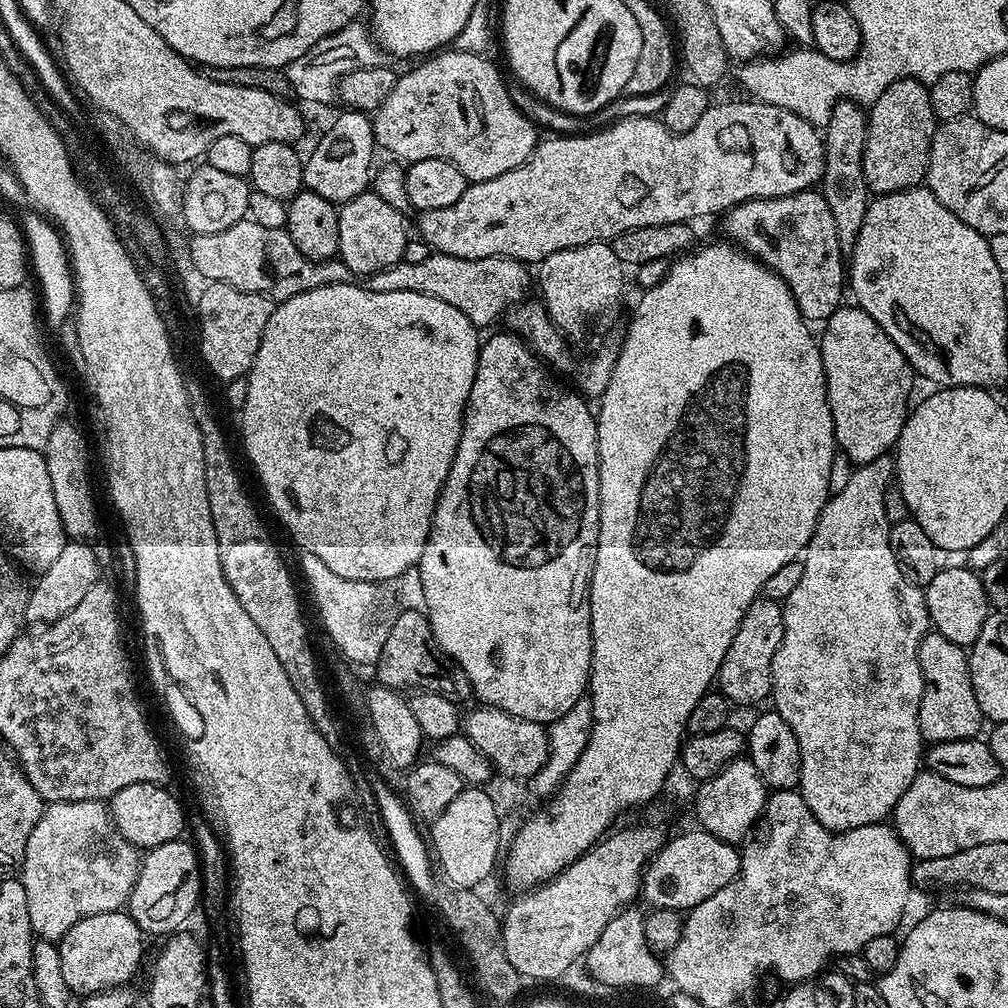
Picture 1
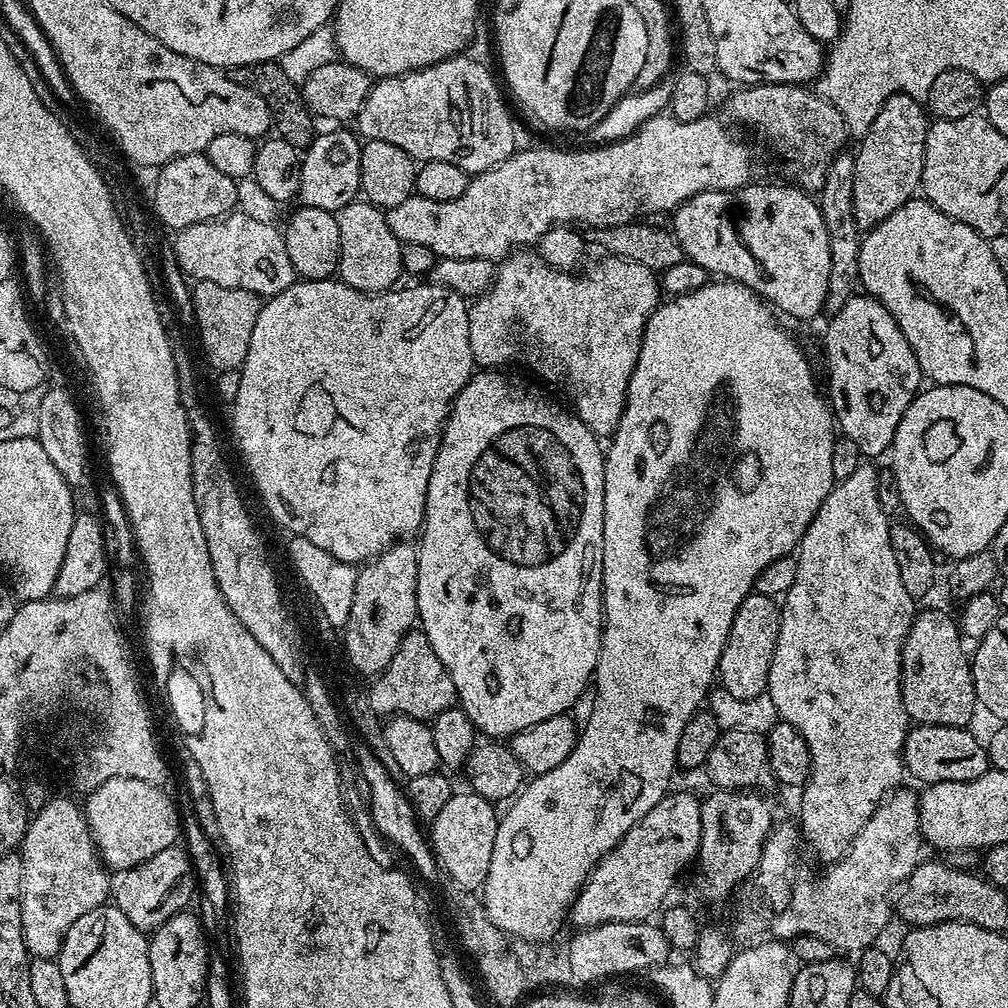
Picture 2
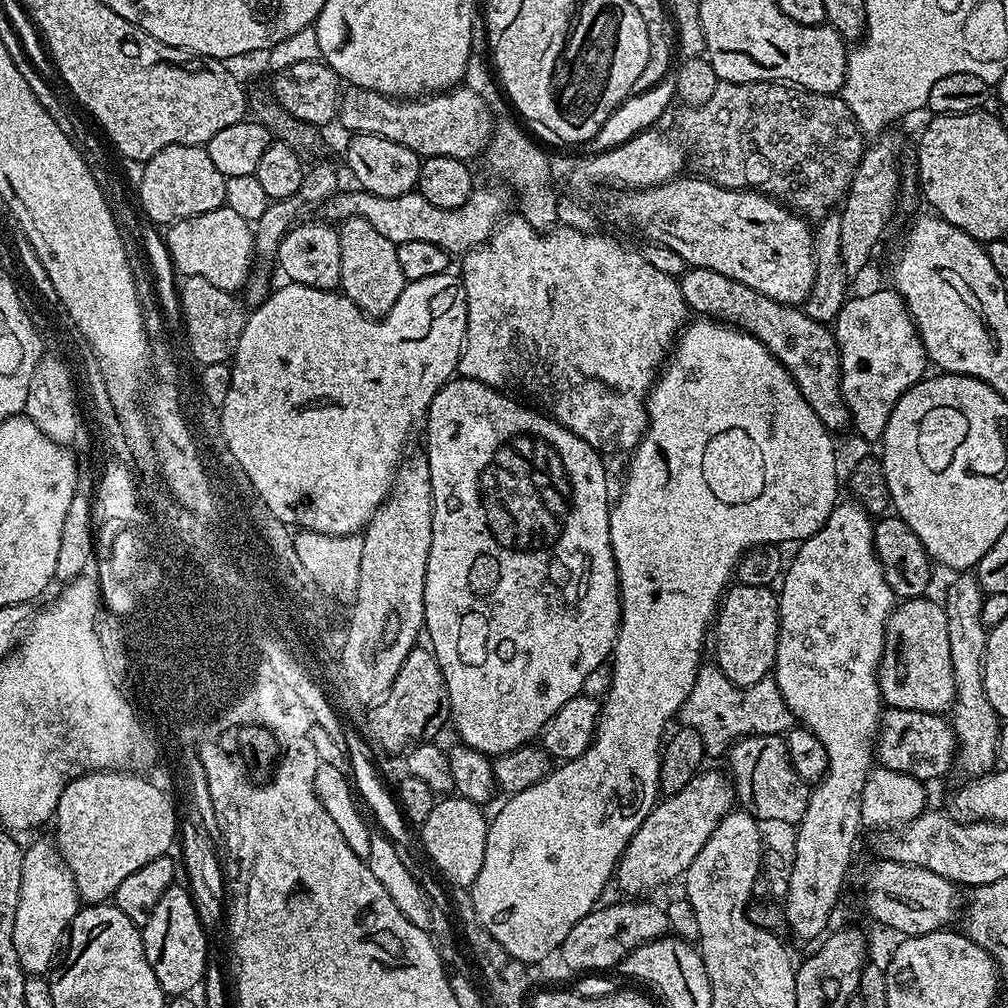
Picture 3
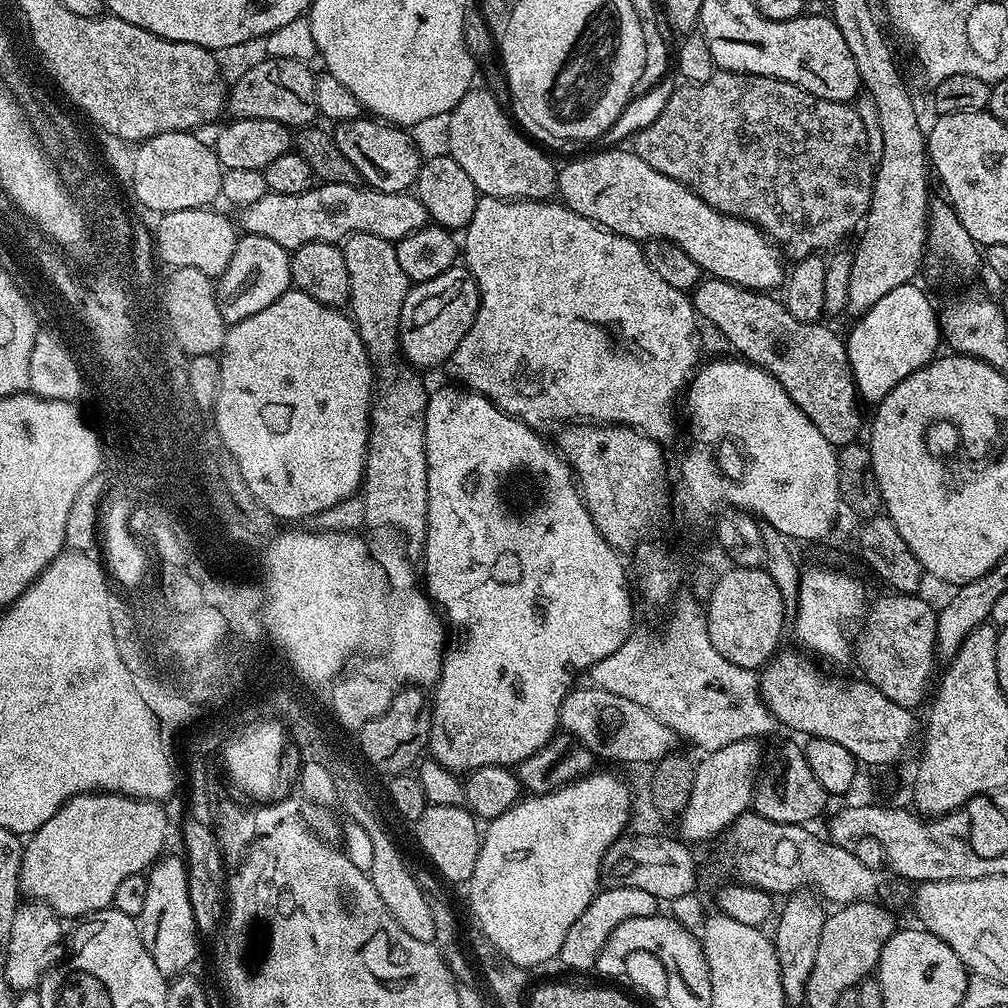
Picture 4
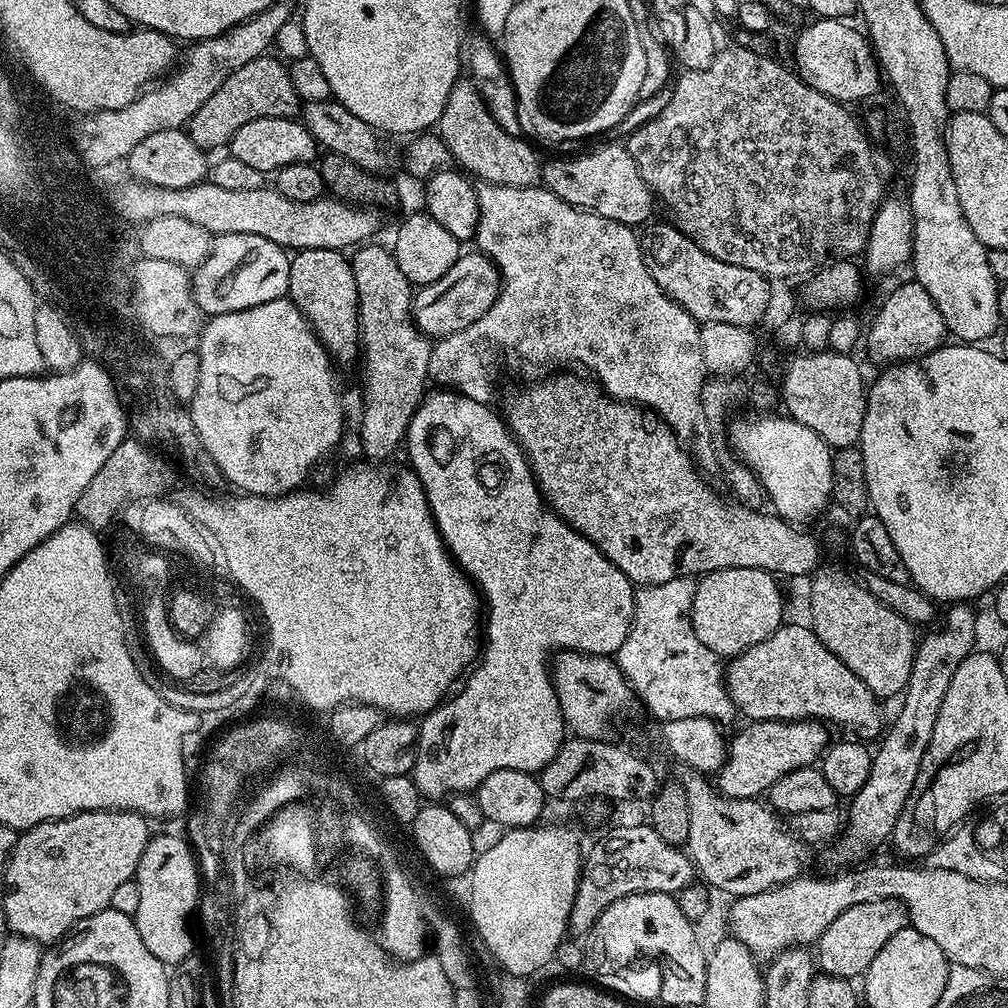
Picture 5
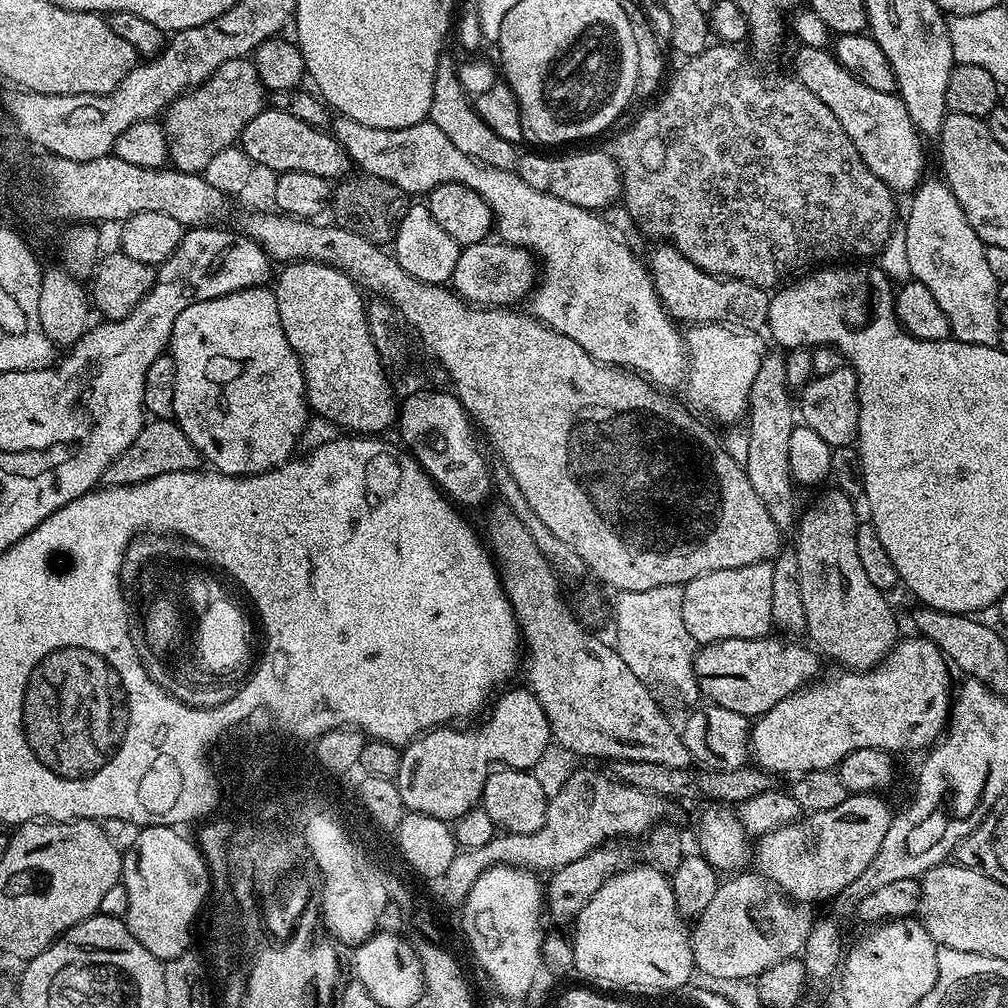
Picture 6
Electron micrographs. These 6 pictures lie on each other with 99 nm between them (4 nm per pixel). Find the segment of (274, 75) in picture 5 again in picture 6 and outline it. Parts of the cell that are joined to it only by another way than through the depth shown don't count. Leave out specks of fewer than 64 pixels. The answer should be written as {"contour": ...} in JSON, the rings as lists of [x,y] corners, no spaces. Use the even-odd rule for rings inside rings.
{"contour":[[[248,58],[226,62],[206,82],[181,96],[162,116],[171,167],[180,172],[203,173],[206,162],[218,150],[233,147],[250,118],[264,111],[264,96],[264,83],[258,78],[255,63]]]}

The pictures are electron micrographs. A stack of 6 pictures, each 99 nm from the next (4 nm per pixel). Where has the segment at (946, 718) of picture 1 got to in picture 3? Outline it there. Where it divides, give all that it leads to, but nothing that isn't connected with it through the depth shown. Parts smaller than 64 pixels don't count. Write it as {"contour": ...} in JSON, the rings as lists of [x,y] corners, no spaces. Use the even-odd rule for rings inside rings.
{"contour":[[[908,598],[903,601],[893,611],[892,616],[888,619],[888,625],[884,631],[884,653],[880,659],[880,694],[883,703],[888,708],[901,708],[902,710],[918,710],[919,712],[934,712],[944,714],[951,709],[956,702],[956,683],[954,682],[954,662],[950,658],[950,630],[948,629],[948,614],[943,603],[935,604],[929,598]]]}

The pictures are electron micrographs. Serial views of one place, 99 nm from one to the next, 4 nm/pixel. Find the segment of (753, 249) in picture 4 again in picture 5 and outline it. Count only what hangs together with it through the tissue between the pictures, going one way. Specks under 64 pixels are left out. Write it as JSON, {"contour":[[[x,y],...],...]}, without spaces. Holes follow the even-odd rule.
{"contour":[[[623,143],[608,144],[605,148],[596,148],[585,156],[572,156],[569,160],[552,160],[543,165],[542,184],[548,191],[558,198],[570,202],[576,208],[586,208],[598,213],[602,218],[610,218],[614,222],[622,222],[629,226],[644,226],[653,219],[652,204],[654,197],[652,191],[646,186],[642,174],[638,174],[638,166],[629,154]]]}

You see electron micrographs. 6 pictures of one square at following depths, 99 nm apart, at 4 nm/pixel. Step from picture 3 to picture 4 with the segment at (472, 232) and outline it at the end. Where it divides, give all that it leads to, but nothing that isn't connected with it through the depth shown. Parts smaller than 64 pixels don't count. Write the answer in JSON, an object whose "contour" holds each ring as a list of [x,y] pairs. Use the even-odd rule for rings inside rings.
{"contour":[[[317,183],[302,194],[270,192],[239,209],[238,224],[249,236],[261,236],[295,250],[310,242],[339,245],[355,232],[374,234],[393,242],[429,227],[426,206],[411,191],[384,193],[360,184]]]}

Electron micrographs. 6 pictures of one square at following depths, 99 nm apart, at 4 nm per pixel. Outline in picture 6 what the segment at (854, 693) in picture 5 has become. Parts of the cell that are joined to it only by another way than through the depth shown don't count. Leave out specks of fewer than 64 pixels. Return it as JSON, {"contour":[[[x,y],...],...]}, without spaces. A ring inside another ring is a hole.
{"contour":[[[771,635],[749,640],[730,638],[703,645],[696,654],[700,696],[708,704],[734,710],[734,714],[758,718],[821,675],[821,657],[807,643],[795,644],[792,638],[772,639]]]}

